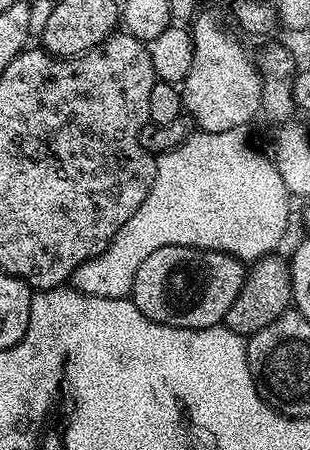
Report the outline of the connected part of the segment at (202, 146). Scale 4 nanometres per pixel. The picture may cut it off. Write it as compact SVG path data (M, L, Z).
M241 127L229 129L225 133L209 133L208 131L196 130L181 146L174 147L171 151L165 151L158 156L155 160L153 189L149 189L149 197L145 197L145 201L141 201L141 209L137 209L137 213L133 213L133 217L129 217L129 221L125 221L125 225L121 225L121 229L115 234L113 241L97 258L85 261L73 272L69 280L70 286L74 287L76 291L83 291L93 297L126 299L133 289L133 281L141 261L145 261L145 257L149 257L149 253L153 253L162 247L197 247L201 251L224 251L225 254L232 255L234 259L240 261L263 259L267 255L278 252L280 250L278 248L279 242L287 235L287 222L291 219L291 203L293 204L293 199L287 190L285 181L281 181L281 173L277 173L274 162L266 154L263 154L264 156L258 155L247 144L247 133Z

